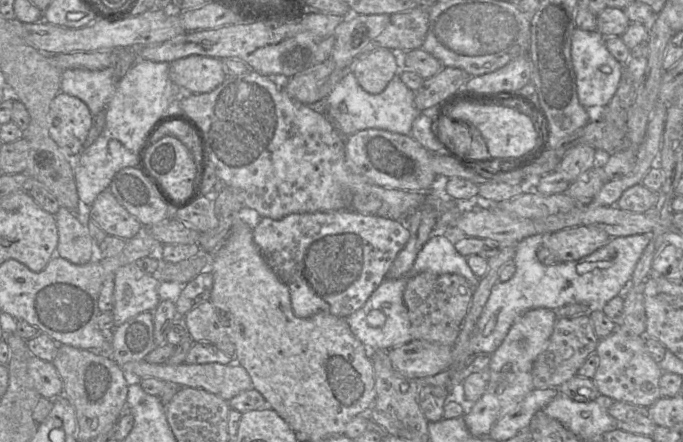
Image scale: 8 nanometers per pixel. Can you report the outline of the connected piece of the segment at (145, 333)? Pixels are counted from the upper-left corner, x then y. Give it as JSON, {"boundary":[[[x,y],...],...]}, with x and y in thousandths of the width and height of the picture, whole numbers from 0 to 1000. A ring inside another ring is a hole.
{"boundary":[[[224,706],[205,708],[165,744],[163,808],[176,830],[209,814],[227,787]]]}

